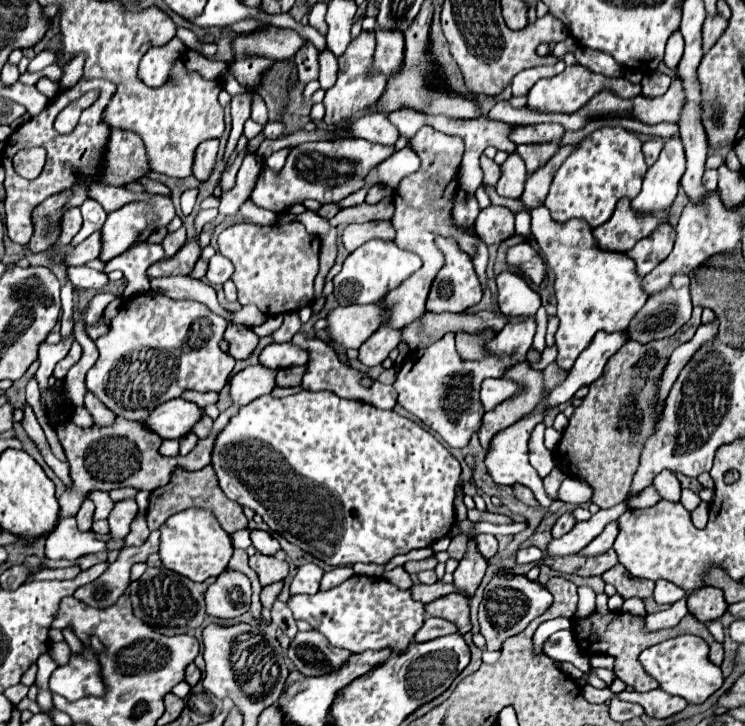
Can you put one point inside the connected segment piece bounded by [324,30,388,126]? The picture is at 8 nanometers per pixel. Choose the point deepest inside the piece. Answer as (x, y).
(353, 93)

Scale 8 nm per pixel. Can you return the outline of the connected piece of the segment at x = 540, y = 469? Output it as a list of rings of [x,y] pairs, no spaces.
[[[544,422],[536,424],[530,436],[530,464],[536,468],[540,478],[544,478],[556,466],[552,452],[544,446],[544,428]]]

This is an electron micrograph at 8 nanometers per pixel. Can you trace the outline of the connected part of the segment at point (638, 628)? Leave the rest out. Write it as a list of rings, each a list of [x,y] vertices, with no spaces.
[[[594,612],[592,616],[584,618],[584,620],[578,620],[574,622],[574,632],[576,632],[576,640],[578,640],[578,646],[586,652],[586,654],[610,654],[616,658],[616,666],[614,666],[614,672],[618,672],[618,678],[622,682],[626,682],[628,686],[634,686],[634,690],[638,692],[648,692],[648,690],[654,690],[658,688],[656,680],[652,676],[648,676],[644,672],[644,668],[640,666],[638,662],[638,656],[642,650],[646,650],[648,646],[654,646],[662,640],[668,640],[668,638],[674,638],[674,636],[680,636],[680,634],[696,634],[700,638],[704,638],[710,646],[710,660],[720,666],[722,664],[722,658],[724,658],[724,648],[720,642],[716,642],[712,638],[712,634],[708,632],[706,624],[700,624],[698,620],[694,620],[692,614],[686,614],[682,618],[682,622],[674,628],[668,628],[668,630],[658,630],[658,632],[646,632],[644,630],[644,620],[638,618],[638,616],[632,616],[632,614],[626,614],[626,612],[610,612],[608,616],[602,616],[598,612]]]

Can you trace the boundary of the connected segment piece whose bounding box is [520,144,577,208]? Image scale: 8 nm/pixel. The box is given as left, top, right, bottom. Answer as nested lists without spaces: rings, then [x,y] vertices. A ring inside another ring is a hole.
[[[577,144],[562,146],[558,150],[558,154],[540,170],[536,170],[528,180],[526,180],[526,188],[520,196],[520,200],[526,204],[526,208],[536,208],[536,206],[542,206],[544,204],[544,196],[548,194],[548,188],[550,188],[550,182],[552,182],[552,176],[556,174],[556,168],[560,168],[560,164],[566,160],[568,154],[577,148]]]

